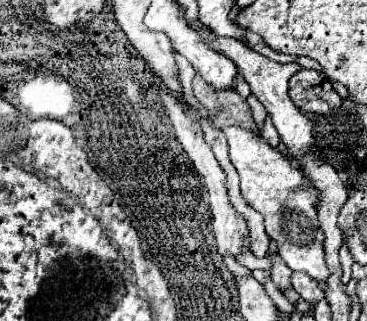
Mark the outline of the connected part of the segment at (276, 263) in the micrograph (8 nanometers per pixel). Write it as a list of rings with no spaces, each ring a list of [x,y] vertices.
[[[274,247],[268,249],[268,257],[272,259],[272,269],[270,269],[270,277],[272,281],[276,283],[276,287],[282,291],[282,289],[288,289],[290,287],[290,275],[292,271],[286,267],[286,263],[282,263],[282,259],[278,257],[278,253],[274,251]]]

